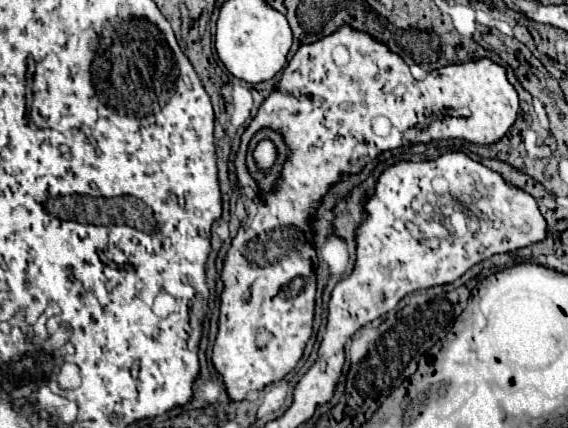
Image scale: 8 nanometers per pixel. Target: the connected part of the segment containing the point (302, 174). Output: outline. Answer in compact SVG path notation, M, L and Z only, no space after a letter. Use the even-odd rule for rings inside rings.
M350 26L300 48L244 132L236 156L238 184L252 216L232 240L222 270L224 292L212 362L226 384L228 396L244 400L250 392L282 380L302 358L312 336L316 300L318 258L310 238L314 234L312 218L330 188L350 172L352 148L364 146L370 158L376 158L384 150L400 148L408 128L418 128L424 144L458 138L490 146L506 136L516 116L518 94L508 84L504 66L488 58L450 64L416 82L400 56ZM340 46L348 50L342 62ZM376 116L388 118L390 130L372 130L370 122ZM262 128L284 136L288 148L280 178L270 192L260 190L246 168L248 142Z

